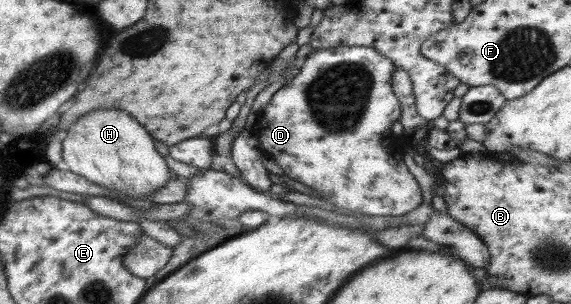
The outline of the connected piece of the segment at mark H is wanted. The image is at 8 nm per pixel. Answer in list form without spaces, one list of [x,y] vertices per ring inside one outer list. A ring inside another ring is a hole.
[[[94,110],[78,118],[61,140],[62,161],[68,171],[120,197],[142,199],[154,195],[170,179],[164,158],[156,152],[153,138],[126,112]]]

